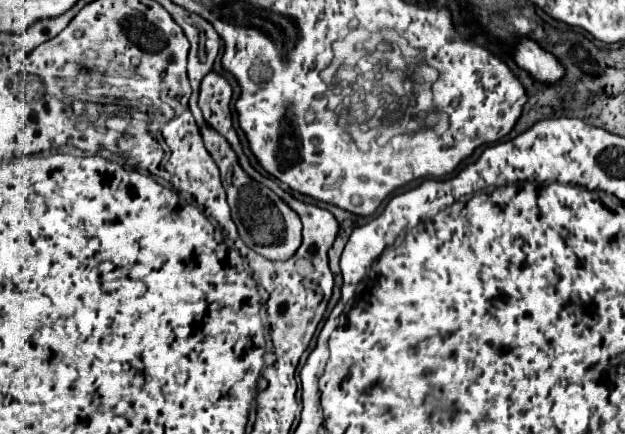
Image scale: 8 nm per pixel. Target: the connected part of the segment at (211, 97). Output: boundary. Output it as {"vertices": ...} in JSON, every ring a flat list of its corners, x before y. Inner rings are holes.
{"vertices":[[216,71,208,73,204,77,202,87,200,87,200,109,204,113,204,119,210,121,210,125,218,131,224,133,224,137,230,141,230,145,236,149,236,155,246,163,242,143,238,139,236,129,232,127,232,113,230,113,230,101,232,101,232,87,228,79]]}

